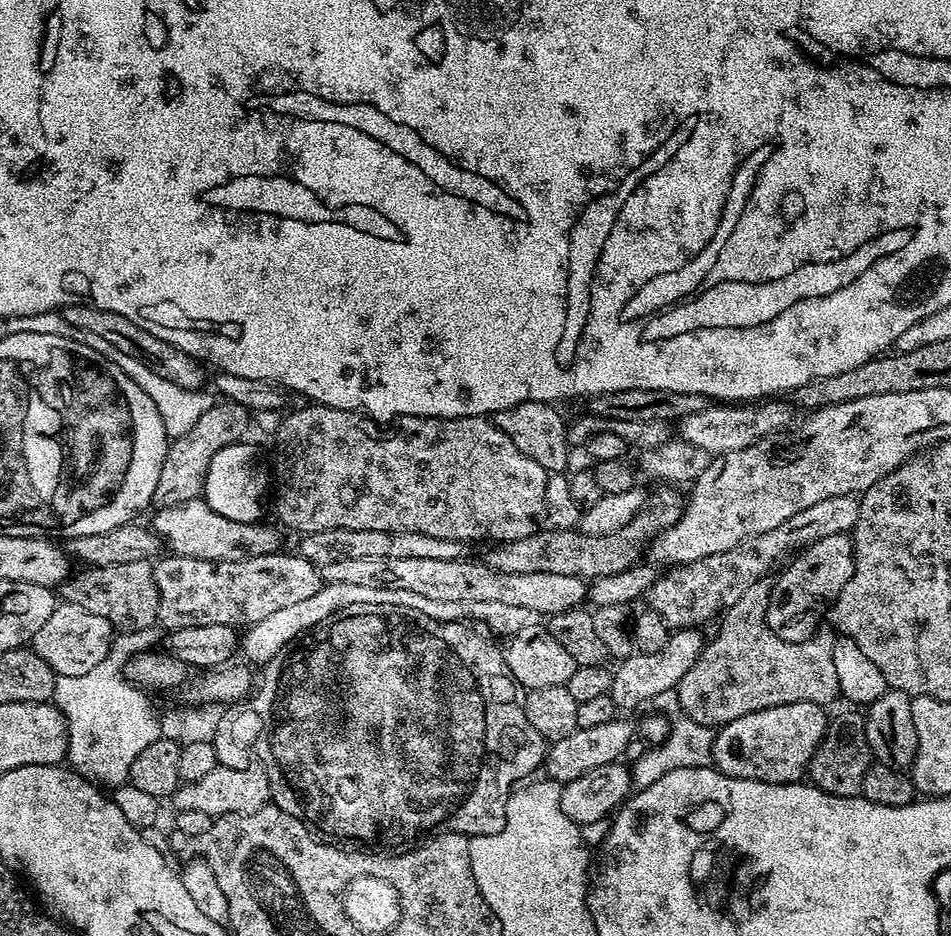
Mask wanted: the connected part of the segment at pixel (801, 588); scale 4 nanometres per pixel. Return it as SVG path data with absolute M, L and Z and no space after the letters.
M847 532L830 534L821 540L815 540L814 543L807 545L799 554L791 557L792 565L781 574L776 580L776 585L772 584L770 595L767 599L766 623L768 629L776 635L776 638L786 642L801 644L814 630L814 626L827 604L835 600L837 593L840 592L844 581L852 573L852 538Z

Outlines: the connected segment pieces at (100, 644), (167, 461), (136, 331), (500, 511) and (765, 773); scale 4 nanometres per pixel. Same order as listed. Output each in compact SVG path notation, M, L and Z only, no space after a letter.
M60 602L31 633L30 647L52 667L56 676L80 675L107 655L114 635L112 628L113 621L102 618L97 612L86 610L81 604Z
M227 403L214 412L204 412L196 422L192 433L176 440L167 447L158 473L158 488L168 492L168 504L183 504L186 500L195 500L203 487L204 475L210 466L211 456L224 444L243 441L248 428L249 409L240 404Z
M87 302L69 304L72 305L62 312L62 319L70 322L70 326L78 326L82 330L90 330L94 334L98 334L98 338L102 338L105 342L110 342L110 346L122 350L122 354L130 354L134 358L138 358L138 362L142 362L142 366L154 370L154 374L158 374L160 378L174 382L179 388L183 388L185 393L192 394L195 388L206 384L206 376L204 380L203 372L205 369L202 367L201 361L197 360L195 356L178 350L178 346L166 342L166 338L158 338L158 334L150 334L150 330L142 330L142 326L138 326L138 322L130 322L130 318L126 318L122 314L114 314L110 310L102 310L95 304Z
M304 402L301 408L288 412L276 428L276 452L271 453L272 477L276 481L276 504L279 505L279 523L288 528L298 528L300 532L313 528L350 528L352 530L382 530L383 532L417 532L438 538L484 540L499 542L526 538L537 531L536 515L545 511L544 489L549 473L545 472L534 458L526 458L502 430L498 430L491 419L484 416L402 416L387 426L381 426L371 416L357 410L342 410L315 402Z
M786 702L766 710L742 714L715 729L710 740L710 764L730 778L746 778L767 784L794 784L805 775L809 760L826 735L825 709L814 702Z

